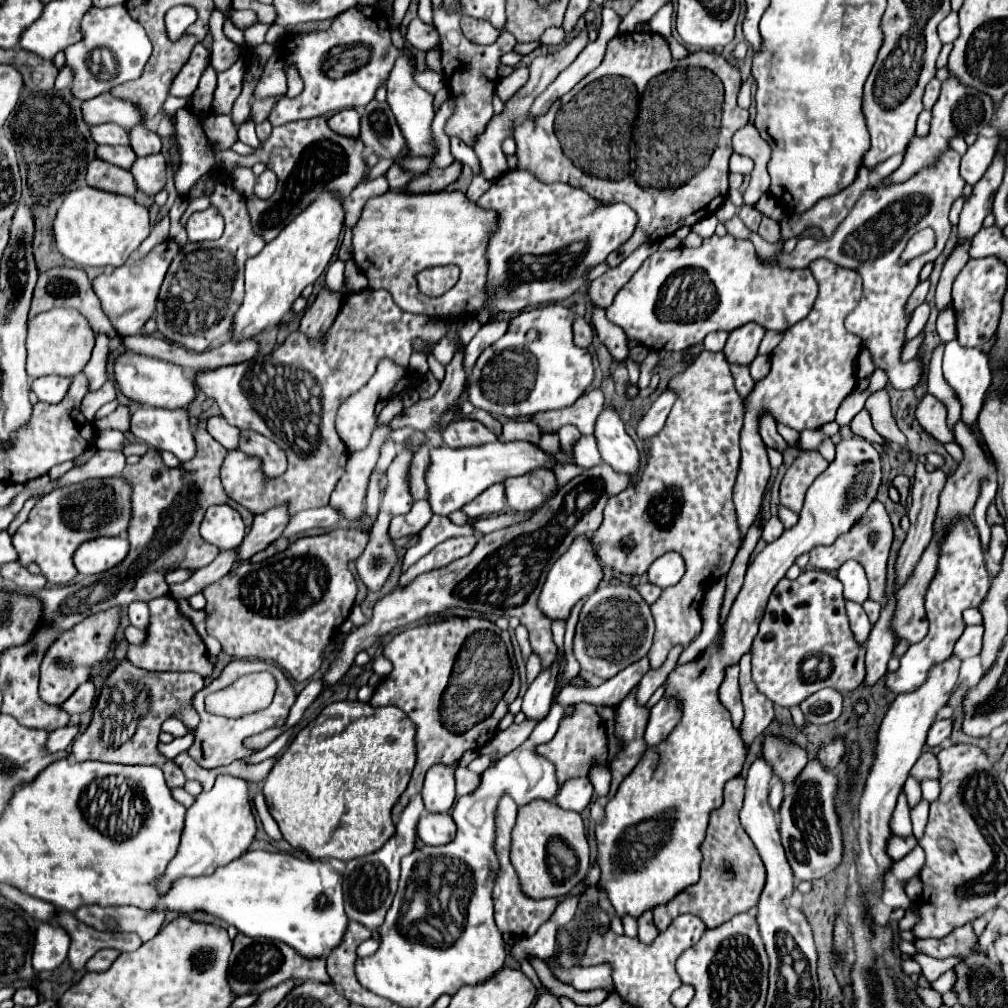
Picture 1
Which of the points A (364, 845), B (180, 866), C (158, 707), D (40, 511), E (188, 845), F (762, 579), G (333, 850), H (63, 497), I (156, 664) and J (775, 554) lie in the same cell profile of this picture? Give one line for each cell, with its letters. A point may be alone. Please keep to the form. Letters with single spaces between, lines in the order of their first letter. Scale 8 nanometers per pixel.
A G
B E
C
D H
F J
I

